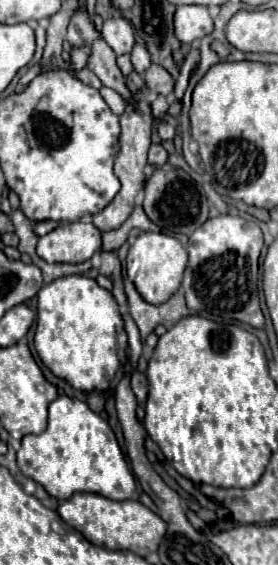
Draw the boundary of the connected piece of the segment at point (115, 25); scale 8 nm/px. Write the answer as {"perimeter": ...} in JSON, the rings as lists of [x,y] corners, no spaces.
{"perimeter":[[[110,18],[102,24],[102,36],[116,54],[128,54],[134,46],[134,32],[128,20]]]}

